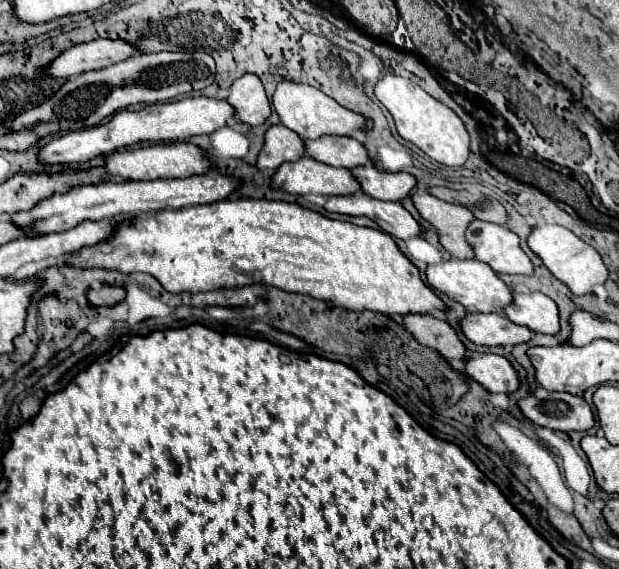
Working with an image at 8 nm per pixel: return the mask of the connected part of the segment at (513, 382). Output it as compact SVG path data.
M476 354L466 362L466 374L494 394L510 394L520 388L520 376L504 356Z

